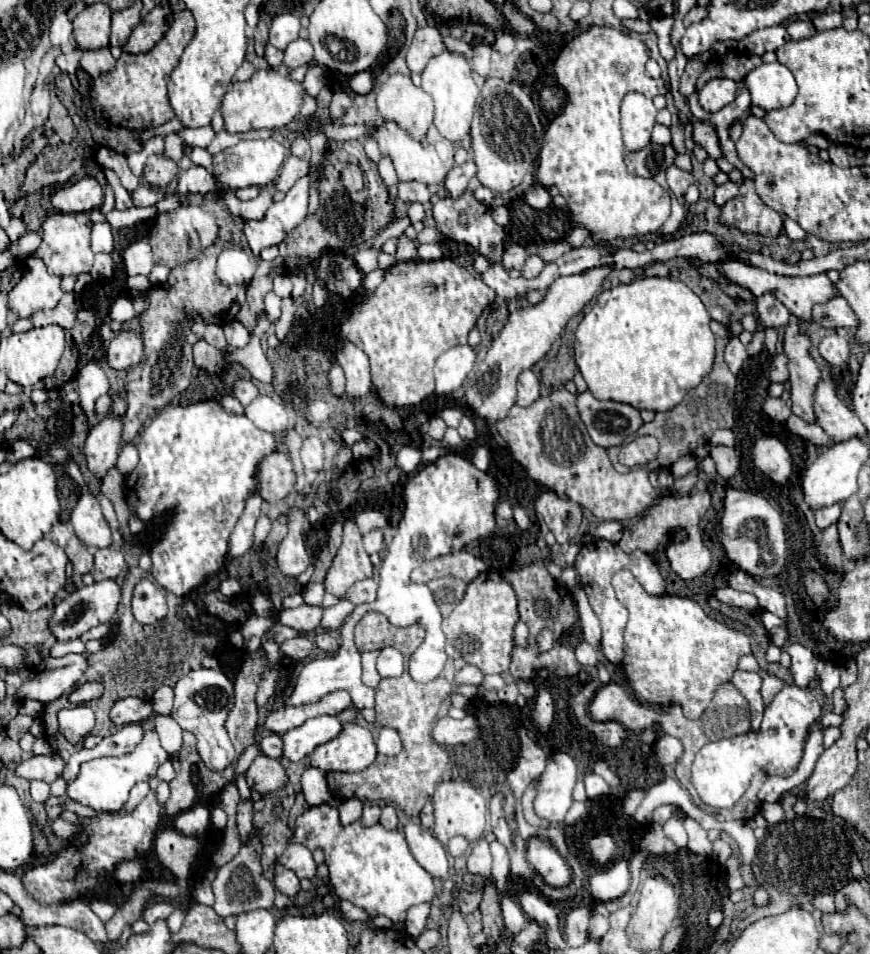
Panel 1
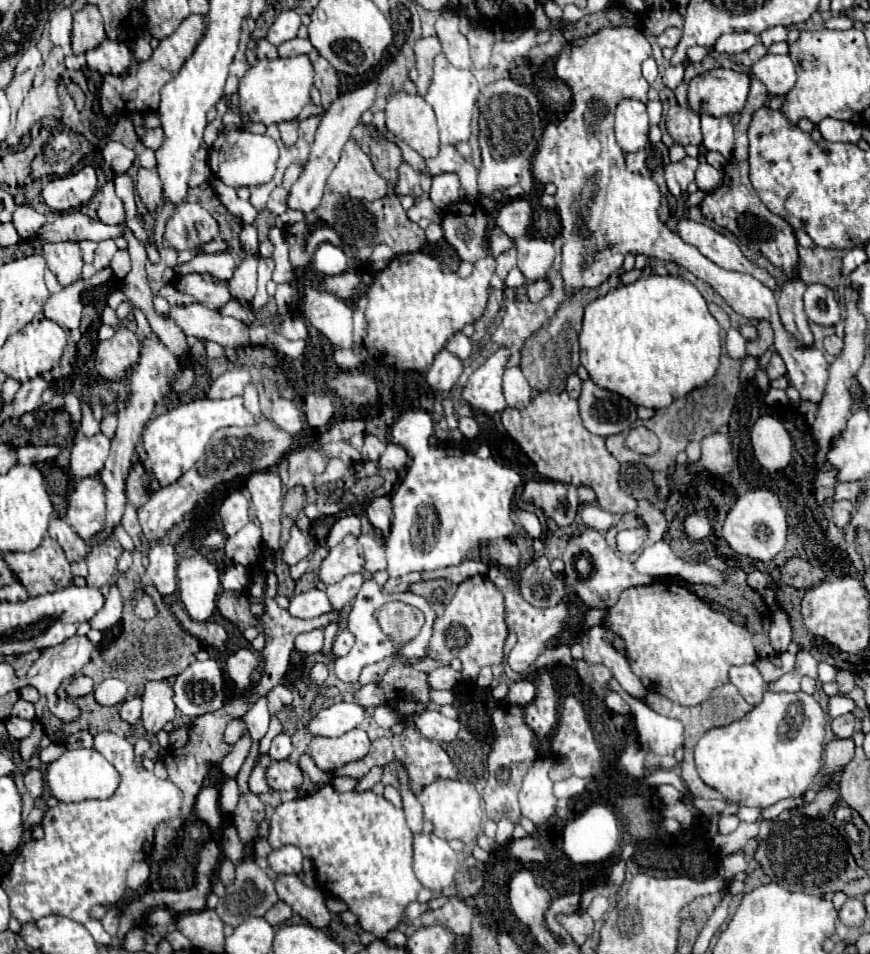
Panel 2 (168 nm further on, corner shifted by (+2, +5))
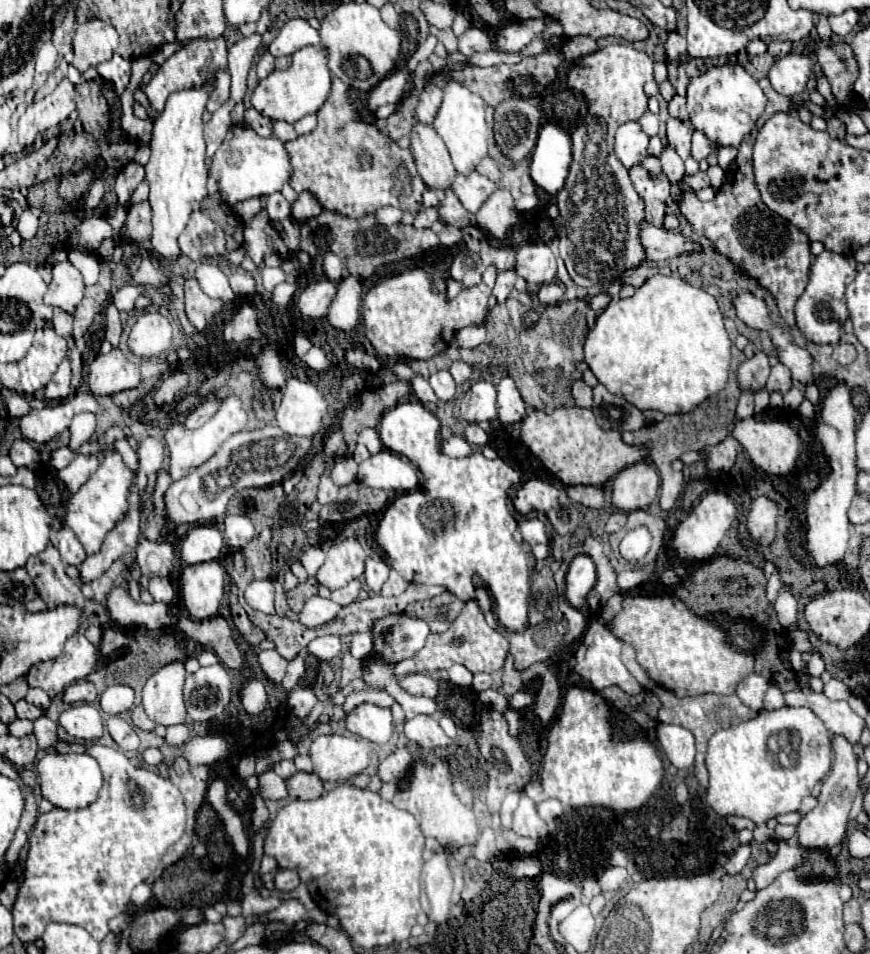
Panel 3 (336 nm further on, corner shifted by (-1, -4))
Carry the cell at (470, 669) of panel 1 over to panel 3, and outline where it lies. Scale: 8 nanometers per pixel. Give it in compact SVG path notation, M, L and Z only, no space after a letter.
M408 674L404 678L400 678L400 686L416 696L428 696L428 698L436 698L438 694L438 680L434 680L430 674Z

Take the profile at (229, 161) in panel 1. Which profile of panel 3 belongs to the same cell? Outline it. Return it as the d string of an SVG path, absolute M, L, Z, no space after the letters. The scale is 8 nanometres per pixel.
M244 126L230 128L228 138L222 142L212 160L212 174L218 182L218 190L222 200L230 206L254 196L270 196L278 192L290 178L290 172L290 156L284 144L276 138L260 138L252 128Z

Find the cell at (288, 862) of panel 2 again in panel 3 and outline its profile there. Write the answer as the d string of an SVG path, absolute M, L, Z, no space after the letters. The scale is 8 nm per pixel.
M278 870L274 876L274 884L282 892L292 892L300 884L300 876L296 870Z

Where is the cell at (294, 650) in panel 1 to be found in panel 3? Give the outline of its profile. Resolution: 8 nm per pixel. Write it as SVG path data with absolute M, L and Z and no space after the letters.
M320 636L308 644L308 652L320 660L332 660L340 654L342 640L338 636Z

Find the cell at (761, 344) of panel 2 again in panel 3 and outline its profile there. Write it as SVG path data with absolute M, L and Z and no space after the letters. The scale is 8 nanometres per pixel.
M758 350L750 360L746 360L738 368L738 384L740 384L740 388L758 390L758 388L762 388L766 384L768 374L770 374L768 354L764 354L762 350Z

